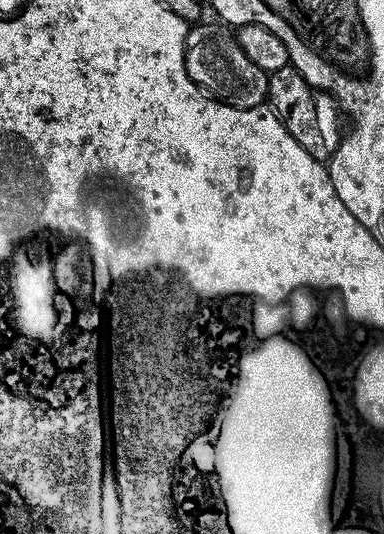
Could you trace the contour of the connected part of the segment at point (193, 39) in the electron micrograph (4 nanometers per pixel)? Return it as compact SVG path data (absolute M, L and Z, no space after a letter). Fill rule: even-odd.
M196 24L187 30L187 45L183 48L183 58L189 79L204 93L217 101L238 109L258 109L267 100L267 78L245 51L241 51L238 40L226 33L226 28L215 25Z

